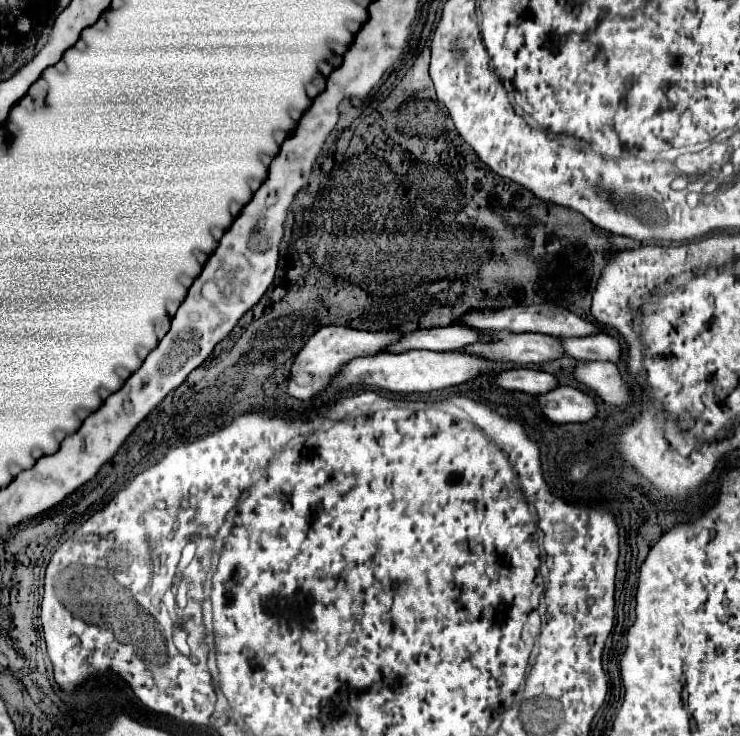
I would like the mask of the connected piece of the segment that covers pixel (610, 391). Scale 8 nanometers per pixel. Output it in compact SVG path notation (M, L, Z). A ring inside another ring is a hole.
M578 362L574 368L578 382L594 390L604 402L626 410L632 404L632 390L622 380L620 370L612 362Z

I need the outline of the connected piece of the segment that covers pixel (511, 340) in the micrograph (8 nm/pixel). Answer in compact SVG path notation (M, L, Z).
M500 332L500 346L468 346L464 352L480 354L488 360L496 362L518 362L518 364L540 364L558 360L564 356L564 348L560 338L548 334L514 334L514 332Z

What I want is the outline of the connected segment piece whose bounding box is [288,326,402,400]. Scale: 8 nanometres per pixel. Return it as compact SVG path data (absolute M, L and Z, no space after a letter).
M342 326L320 328L306 342L306 346L300 350L300 354L294 360L294 366L290 372L290 384L288 384L290 396L300 398L300 400L310 400L312 396L316 396L322 388L326 388L332 382L332 378L338 374L338 370L344 364L348 364L354 358L362 358L362 356L378 356L386 352L388 346L400 342L400 338L402 338L402 332L398 330L364 332L364 330L352 330L352 328L342 328Z

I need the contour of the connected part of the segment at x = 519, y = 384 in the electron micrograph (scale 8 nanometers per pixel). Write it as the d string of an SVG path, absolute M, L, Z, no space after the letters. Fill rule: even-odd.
M514 368L504 370L496 378L498 386L506 390L520 390L528 394L546 394L554 388L558 388L558 380L550 372L540 370L526 370L526 368Z

